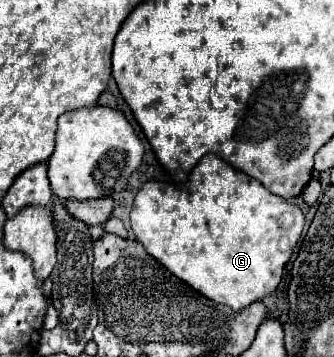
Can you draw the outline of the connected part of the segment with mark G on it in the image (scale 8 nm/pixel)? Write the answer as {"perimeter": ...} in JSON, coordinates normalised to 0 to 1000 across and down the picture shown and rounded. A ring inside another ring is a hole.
{"perimeter":[[[647,431],[611,437],[569,482],[557,510],[443,504],[401,549],[389,594],[389,644],[407,672],[545,790],[605,818],[617,835],[725,868],[766,840],[814,824],[838,784],[850,739],[868,728],[910,639],[910,599],[880,566],[802,538],[772,504],[707,482]]]}

